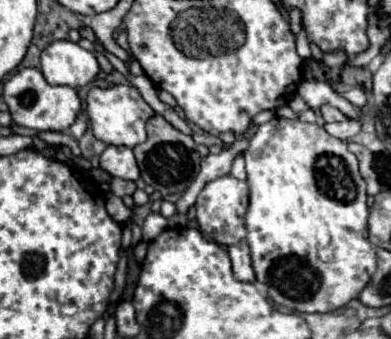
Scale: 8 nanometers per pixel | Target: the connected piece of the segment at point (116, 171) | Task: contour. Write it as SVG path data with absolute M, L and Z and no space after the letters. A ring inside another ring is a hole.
M108 145L106 151L100 155L100 167L108 171L112 177L120 177L120 179L136 181L140 177L134 153L128 147Z

